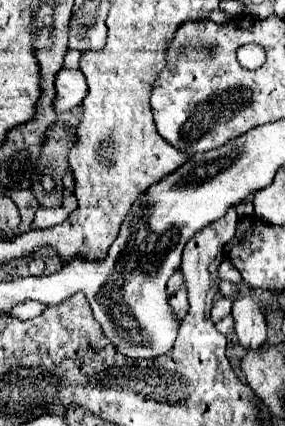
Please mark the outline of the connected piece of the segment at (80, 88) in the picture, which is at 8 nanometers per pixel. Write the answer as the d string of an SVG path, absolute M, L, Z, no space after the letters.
M62 68L56 74L54 86L56 86L56 98L54 98L54 110L56 112L68 112L68 110L80 106L86 92L88 92L86 78L80 70Z

